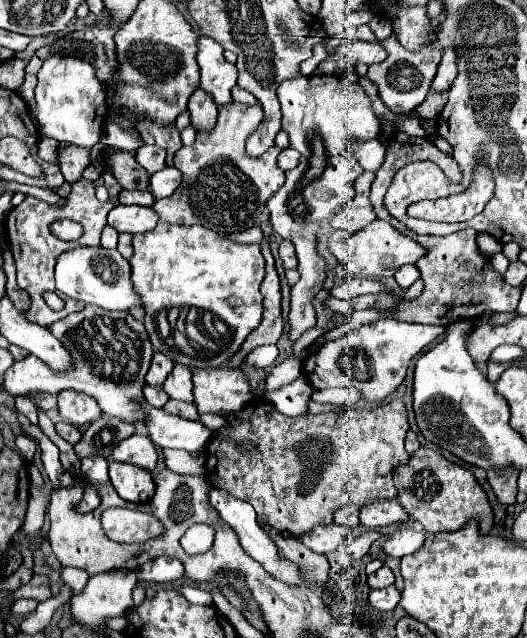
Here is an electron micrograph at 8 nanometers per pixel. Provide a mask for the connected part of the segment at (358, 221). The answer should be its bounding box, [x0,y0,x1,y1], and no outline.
[330,172,376,232]

